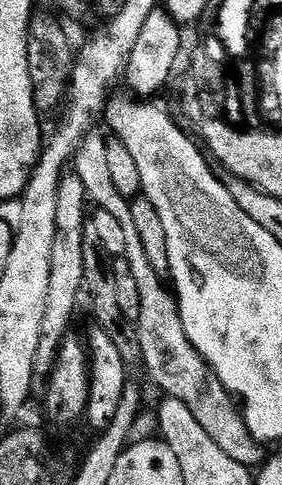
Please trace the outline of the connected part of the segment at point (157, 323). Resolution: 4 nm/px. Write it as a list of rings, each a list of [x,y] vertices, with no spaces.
[[[95,130],[90,132],[75,155],[73,172],[81,178],[81,186],[85,186],[88,201],[98,211],[113,214],[113,218],[121,222],[125,233],[125,258],[129,262],[129,270],[133,270],[137,290],[141,290],[141,318],[137,321],[137,327],[143,355],[142,367],[147,368],[152,382],[163,391],[164,397],[180,400],[185,402],[185,406],[189,406],[189,414],[197,418],[201,430],[205,430],[205,434],[209,434],[209,438],[213,438],[213,442],[217,442],[217,446],[221,446],[221,450],[225,450],[229,458],[241,462],[249,469],[258,469],[265,460],[264,445],[249,434],[240,405],[225,390],[215,372],[204,362],[185,334],[185,326],[179,313],[179,301],[174,291],[168,285],[167,288],[163,285],[164,277],[153,270],[145,254],[145,246],[141,246],[141,237],[137,235],[137,225],[133,222],[131,200],[122,196],[117,191],[117,185],[113,183],[108,165],[107,142],[106,135],[98,136],[98,131]]]

